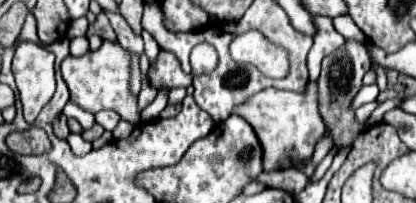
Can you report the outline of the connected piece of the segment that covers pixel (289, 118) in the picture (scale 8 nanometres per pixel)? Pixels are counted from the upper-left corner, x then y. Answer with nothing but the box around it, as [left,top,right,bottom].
[233,80,325,172]

